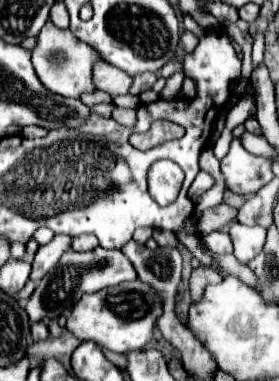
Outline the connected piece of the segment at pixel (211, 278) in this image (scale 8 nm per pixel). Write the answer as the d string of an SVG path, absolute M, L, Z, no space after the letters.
M199 266L191 272L191 298L197 302L203 296L203 290L207 284L215 284L221 280L221 274L211 266Z

